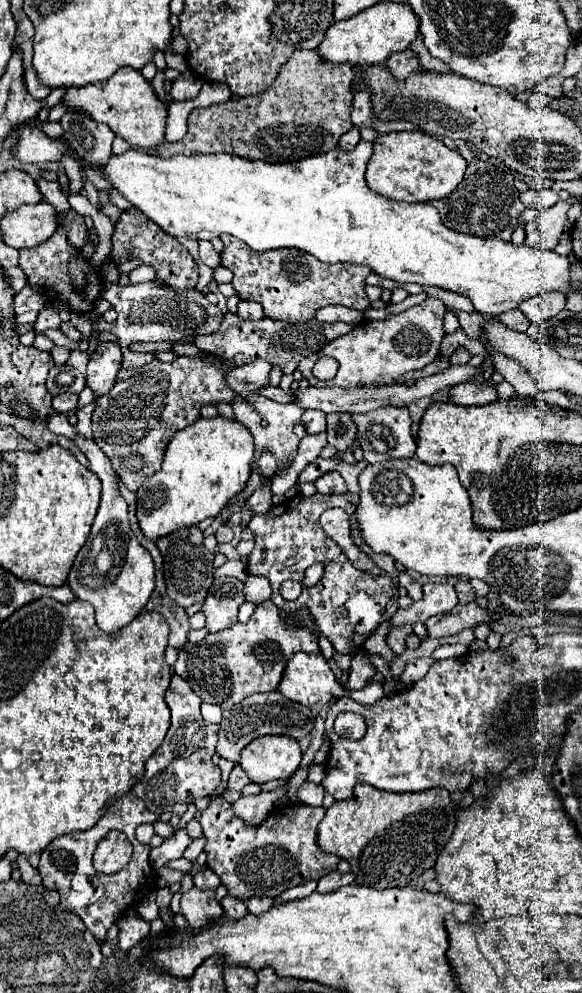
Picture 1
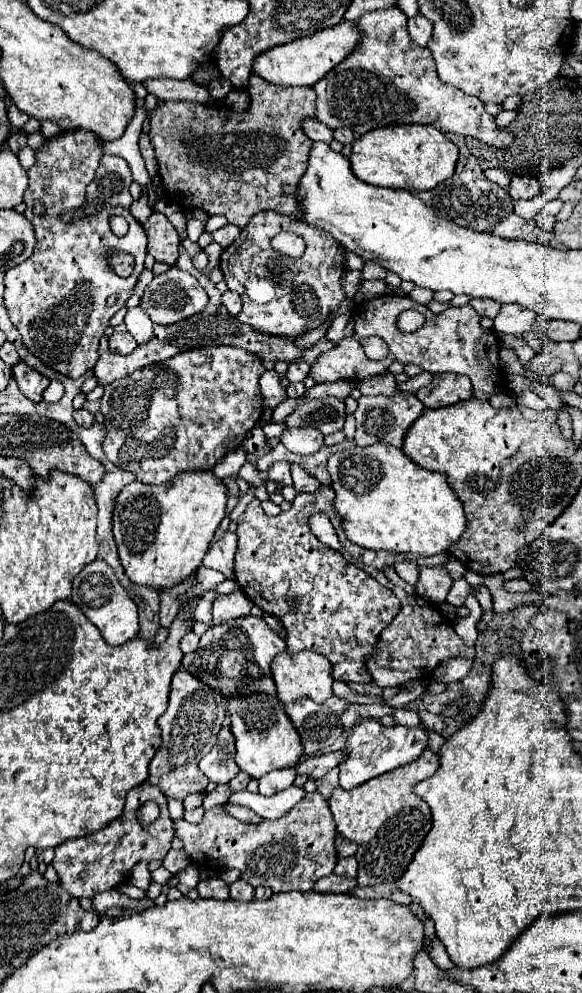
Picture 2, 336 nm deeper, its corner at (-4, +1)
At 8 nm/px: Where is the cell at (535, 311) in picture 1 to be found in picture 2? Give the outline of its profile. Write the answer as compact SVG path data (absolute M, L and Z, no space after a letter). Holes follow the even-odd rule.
M504 304L494 318L494 332L518 336L530 330L536 322L536 314L520 304Z

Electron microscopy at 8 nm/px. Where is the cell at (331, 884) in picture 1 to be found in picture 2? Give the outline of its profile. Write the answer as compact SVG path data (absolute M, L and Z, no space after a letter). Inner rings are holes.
M348 856L348 858L340 858L336 862L336 874L340 876L350 876L350 878L356 878L356 872L358 872L358 862L354 856Z

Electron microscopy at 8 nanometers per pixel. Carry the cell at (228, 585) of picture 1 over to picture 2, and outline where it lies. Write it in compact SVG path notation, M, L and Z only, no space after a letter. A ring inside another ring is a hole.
M234 590L232 594L226 596L220 594L212 604L212 624L224 624L234 618L246 616L250 614L250 608L252 600L248 600L248 596L242 590Z

